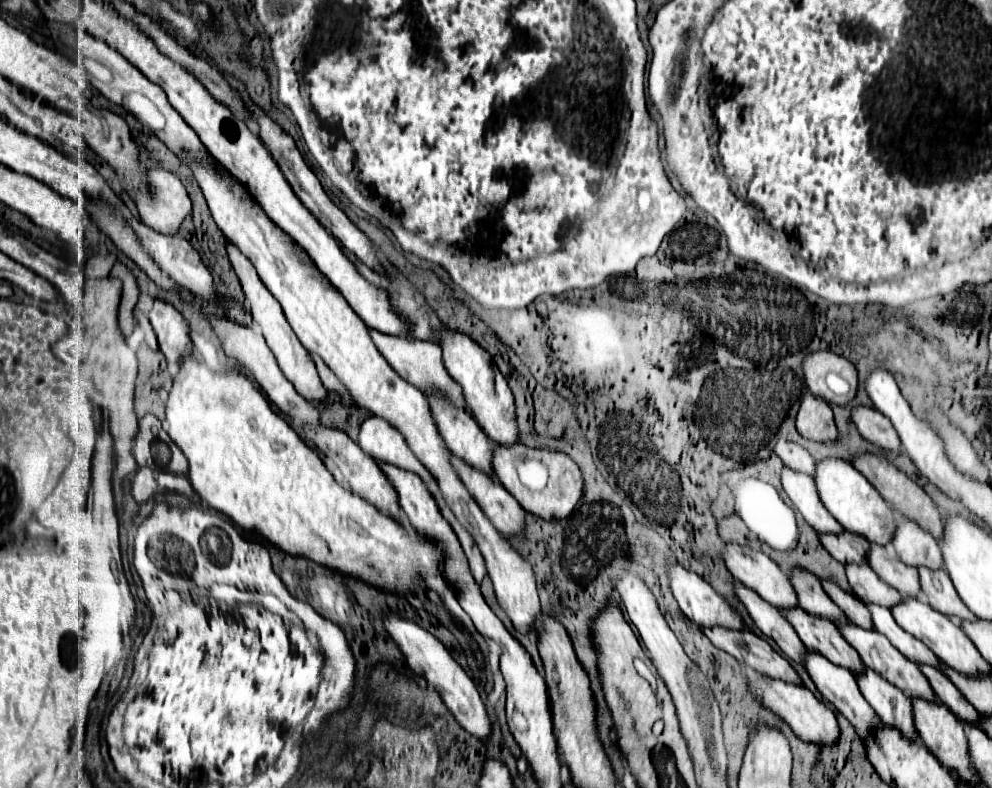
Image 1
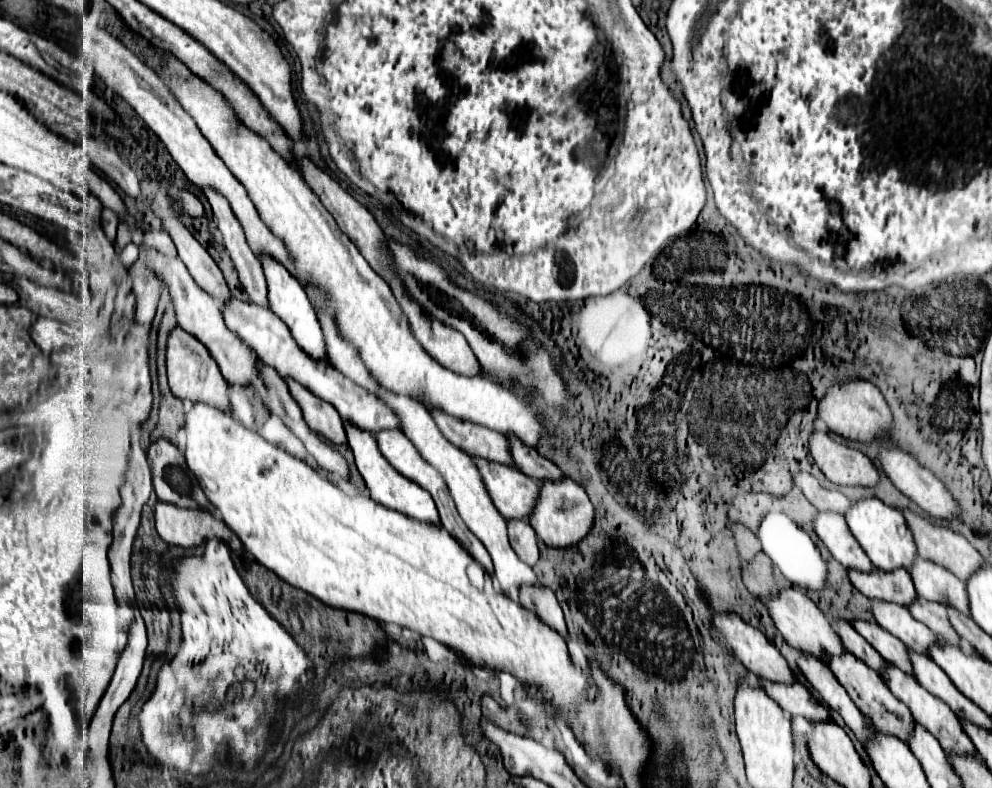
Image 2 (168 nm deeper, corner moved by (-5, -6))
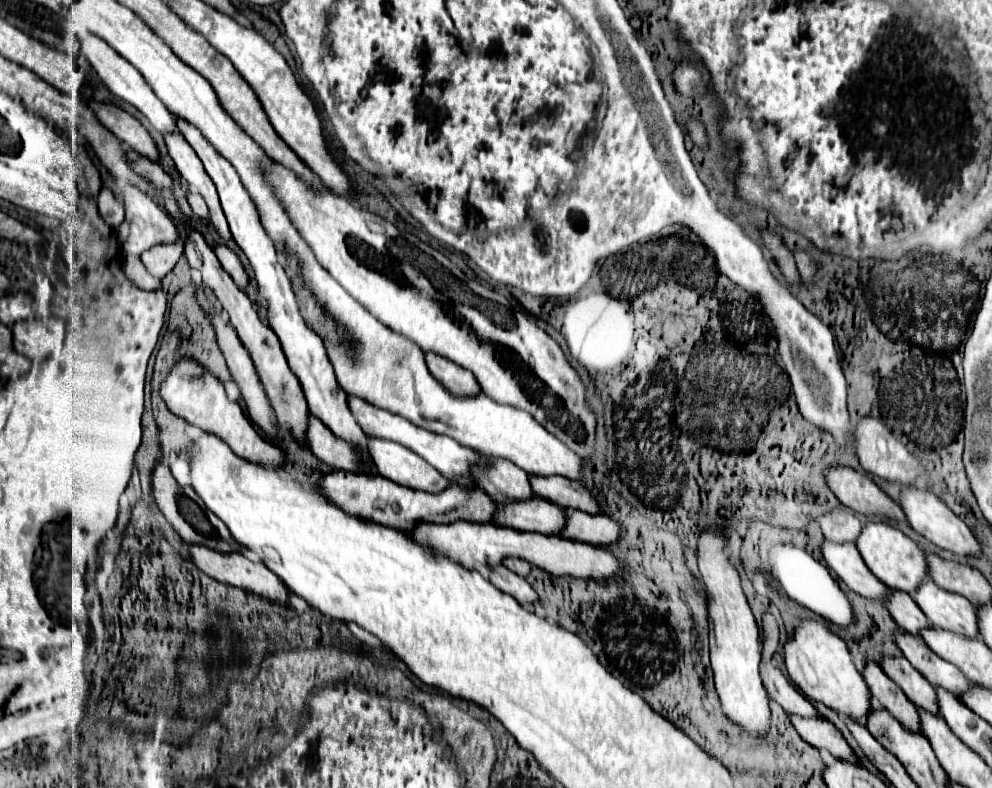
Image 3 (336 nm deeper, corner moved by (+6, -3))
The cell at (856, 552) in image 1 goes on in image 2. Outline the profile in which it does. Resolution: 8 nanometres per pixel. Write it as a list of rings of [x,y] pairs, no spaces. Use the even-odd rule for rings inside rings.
[[[878,569],[874,573],[850,571],[850,581],[868,599],[886,599],[886,603],[902,603],[902,607],[908,607],[918,597],[906,569],[892,573]]]

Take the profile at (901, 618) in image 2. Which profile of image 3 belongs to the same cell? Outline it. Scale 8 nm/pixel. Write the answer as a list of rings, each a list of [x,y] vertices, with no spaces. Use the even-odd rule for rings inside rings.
[[[895,630],[893,632],[895,642],[899,646],[899,650],[903,652],[903,656],[931,682],[931,684],[939,684],[943,688],[947,688],[949,692],[955,694],[955,688],[963,688],[963,684],[967,684],[967,678],[959,672],[957,666],[953,666],[951,662],[943,660],[941,656],[937,656],[917,634],[905,632],[905,630]]]

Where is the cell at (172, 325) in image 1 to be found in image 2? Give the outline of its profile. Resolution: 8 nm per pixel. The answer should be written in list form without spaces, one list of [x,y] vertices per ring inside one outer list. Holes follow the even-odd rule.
[[[174,329],[168,337],[166,347],[166,365],[168,365],[168,385],[174,397],[190,403],[206,403],[212,407],[218,407],[220,411],[232,411],[230,409],[230,391],[228,383],[222,377],[216,361],[208,353],[206,347],[198,339],[194,339],[184,329]]]

